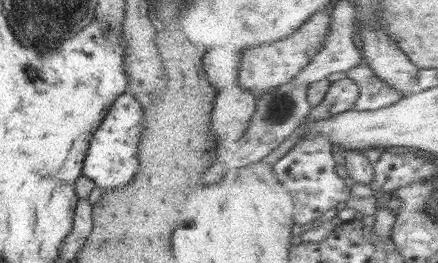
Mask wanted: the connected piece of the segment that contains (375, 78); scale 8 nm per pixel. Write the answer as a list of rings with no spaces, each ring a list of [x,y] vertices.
[[[369,64],[358,66],[347,74],[361,87],[362,93],[356,106],[360,111],[389,108],[407,95],[383,80]]]

